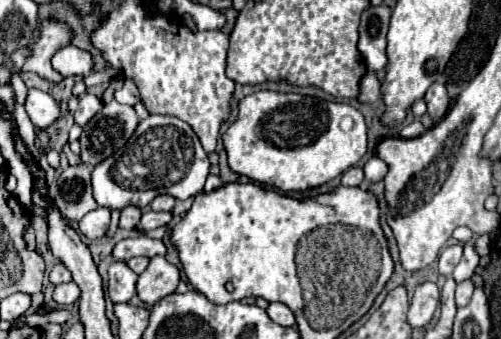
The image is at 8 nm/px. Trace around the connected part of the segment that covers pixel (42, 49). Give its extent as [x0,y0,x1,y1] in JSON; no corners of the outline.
[23,18,73,84]

